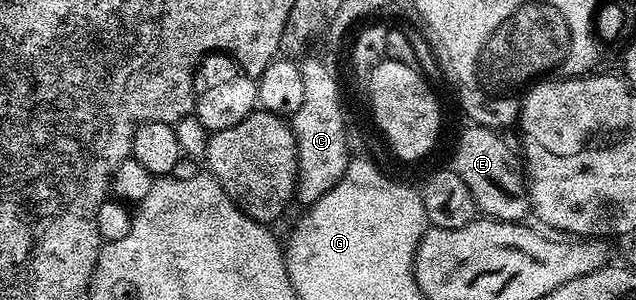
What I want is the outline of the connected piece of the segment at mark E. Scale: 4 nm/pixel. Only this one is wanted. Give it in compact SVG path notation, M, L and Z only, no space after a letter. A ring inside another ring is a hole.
M479 124L470 126L456 146L452 166L470 188L481 215L499 222L523 223L531 211L524 166L519 155L515 155L507 142L492 130Z

